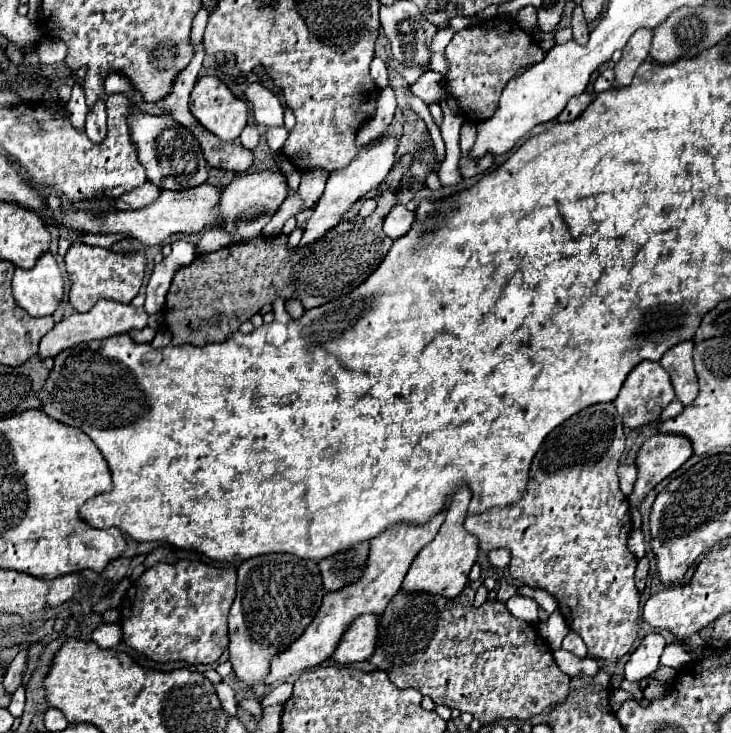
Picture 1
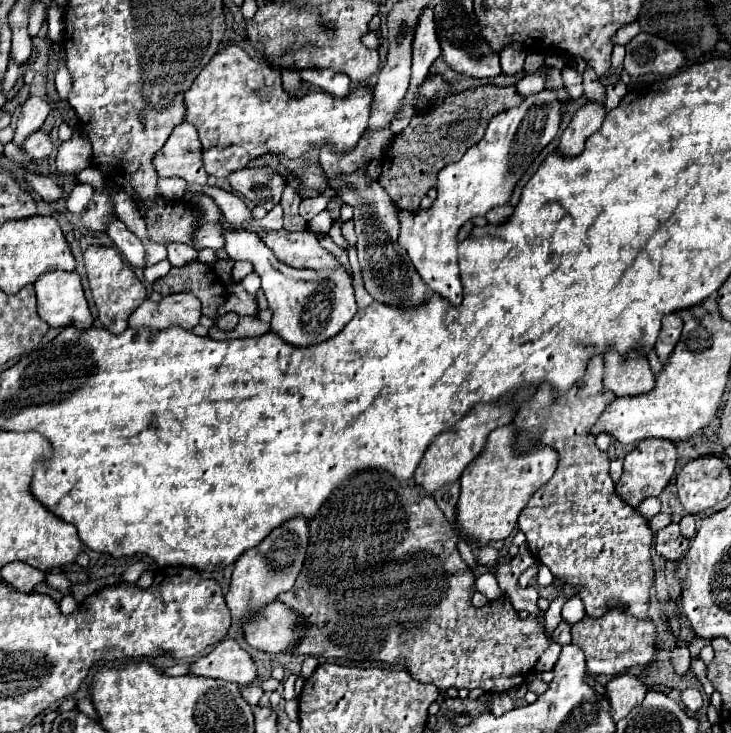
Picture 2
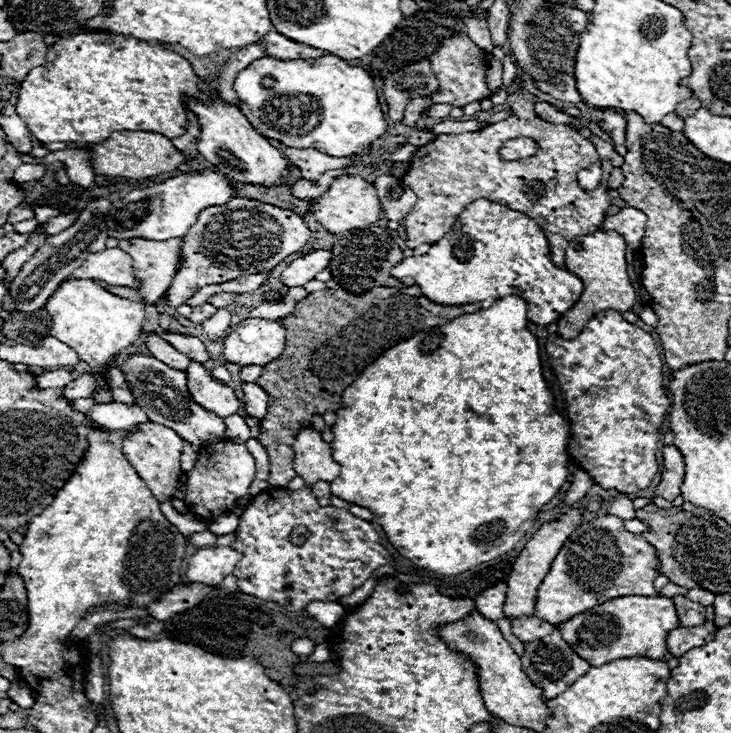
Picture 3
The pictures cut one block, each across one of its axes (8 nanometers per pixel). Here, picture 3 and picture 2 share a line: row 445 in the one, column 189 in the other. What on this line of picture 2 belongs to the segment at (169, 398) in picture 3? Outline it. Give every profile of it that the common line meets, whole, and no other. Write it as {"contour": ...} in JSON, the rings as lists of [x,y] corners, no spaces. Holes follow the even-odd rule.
{"contour":[[[184,194],[182,200],[188,206],[190,204],[196,206],[194,218],[198,220],[198,224],[206,224],[206,222],[220,224],[224,236],[224,250],[232,262],[240,262],[240,260],[252,262],[254,272],[262,280],[262,290],[272,310],[272,332],[278,334],[288,344],[310,346],[310,344],[318,344],[320,340],[328,340],[330,336],[336,336],[358,312],[352,278],[344,266],[328,268],[328,270],[286,266],[274,258],[270,248],[266,248],[266,244],[262,244],[262,240],[254,232],[228,228],[222,222],[222,210],[214,202],[214,198],[206,194]]]}

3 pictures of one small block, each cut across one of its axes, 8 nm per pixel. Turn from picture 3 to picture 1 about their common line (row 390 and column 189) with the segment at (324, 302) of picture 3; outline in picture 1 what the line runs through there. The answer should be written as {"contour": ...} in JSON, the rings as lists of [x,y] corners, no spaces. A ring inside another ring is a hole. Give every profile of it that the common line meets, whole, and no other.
{"contour":[[[388,188],[378,196],[378,206],[368,218],[354,218],[352,222],[342,222],[334,232],[328,232],[324,240],[318,240],[316,246],[302,248],[302,250],[288,250],[286,248],[286,236],[274,236],[274,238],[256,238],[250,244],[230,244],[222,250],[200,254],[190,266],[184,266],[176,272],[174,282],[170,286],[170,292],[166,296],[166,306],[162,310],[164,320],[168,324],[168,330],[174,334],[172,344],[192,344],[192,346],[206,346],[214,342],[224,342],[232,332],[240,328],[242,322],[250,320],[254,314],[260,312],[264,304],[274,302],[276,294],[282,294],[284,298],[298,298],[302,300],[304,308],[316,308],[326,302],[332,302],[344,294],[350,294],[356,286],[360,286],[374,268],[380,266],[382,258],[388,254],[392,240],[382,232],[382,222],[388,216],[388,212],[398,204],[398,192],[400,188]]]}

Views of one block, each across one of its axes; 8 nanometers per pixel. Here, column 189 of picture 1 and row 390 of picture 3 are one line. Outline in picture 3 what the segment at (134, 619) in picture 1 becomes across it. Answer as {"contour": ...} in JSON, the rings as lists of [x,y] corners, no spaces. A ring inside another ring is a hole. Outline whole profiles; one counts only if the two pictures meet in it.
{"contour":[[[604,310],[598,312],[574,340],[560,340],[558,334],[550,336],[546,350],[560,382],[562,396],[568,404],[568,422],[572,432],[568,440],[570,458],[574,458],[604,490],[636,494],[650,486],[658,472],[658,430],[670,406],[662,388],[662,360],[652,336],[626,322],[620,312]]]}

